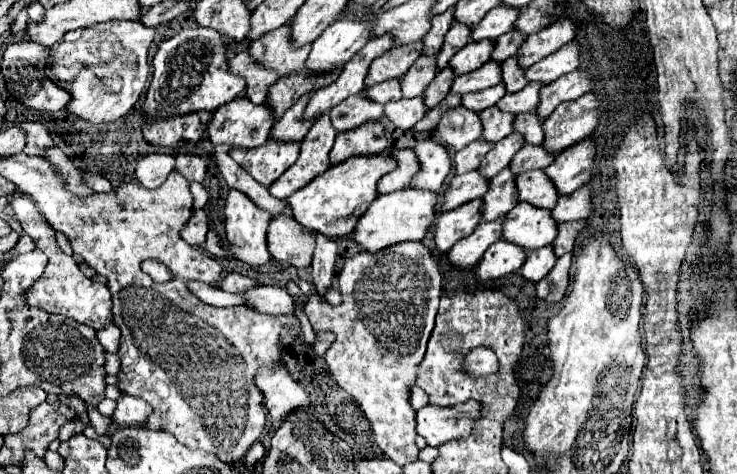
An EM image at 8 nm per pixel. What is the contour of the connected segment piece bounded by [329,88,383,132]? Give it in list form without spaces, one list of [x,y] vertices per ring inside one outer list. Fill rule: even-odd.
[[[363,88],[361,92],[345,98],[343,102],[339,102],[331,112],[331,122],[335,126],[337,132],[343,130],[351,130],[357,128],[359,124],[365,124],[369,120],[379,120],[383,114],[383,104],[369,100],[365,94],[367,88]]]

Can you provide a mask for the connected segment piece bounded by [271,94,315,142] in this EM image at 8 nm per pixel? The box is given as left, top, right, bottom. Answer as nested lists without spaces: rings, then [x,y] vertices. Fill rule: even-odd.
[[[303,94],[277,122],[275,128],[271,130],[271,138],[273,140],[283,140],[283,142],[291,142],[291,140],[303,140],[303,136],[307,134],[309,126],[315,122],[313,120],[303,120],[303,112],[307,108],[311,94]]]

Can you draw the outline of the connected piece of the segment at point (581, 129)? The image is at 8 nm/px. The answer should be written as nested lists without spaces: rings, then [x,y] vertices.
[[[593,92],[557,106],[545,120],[543,146],[549,152],[561,152],[563,148],[587,138],[599,124],[599,106],[601,100]]]

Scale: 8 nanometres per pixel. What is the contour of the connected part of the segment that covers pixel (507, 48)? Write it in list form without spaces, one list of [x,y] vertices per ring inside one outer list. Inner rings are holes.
[[[511,30],[503,36],[499,36],[495,40],[495,52],[493,52],[493,60],[497,62],[503,62],[507,60],[509,56],[515,56],[517,50],[523,46],[523,40],[525,40],[525,34],[523,32],[517,32],[517,30]]]

